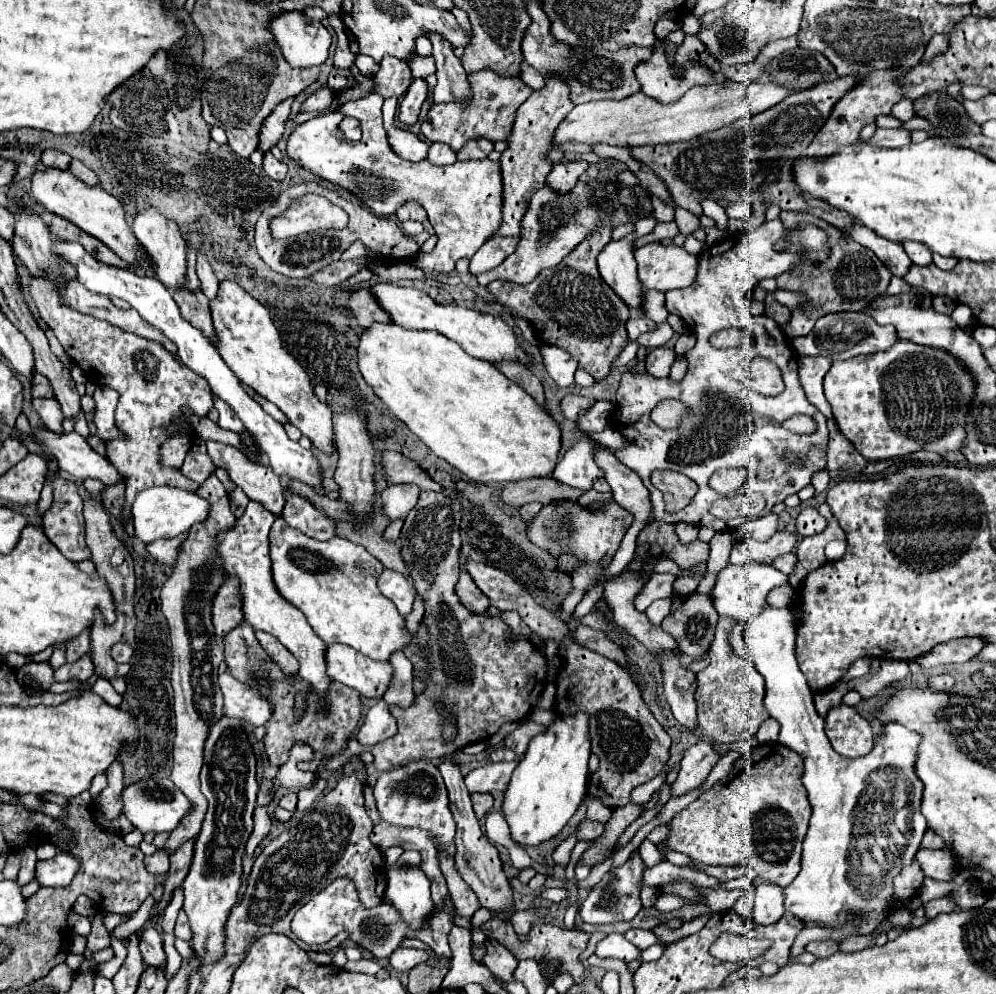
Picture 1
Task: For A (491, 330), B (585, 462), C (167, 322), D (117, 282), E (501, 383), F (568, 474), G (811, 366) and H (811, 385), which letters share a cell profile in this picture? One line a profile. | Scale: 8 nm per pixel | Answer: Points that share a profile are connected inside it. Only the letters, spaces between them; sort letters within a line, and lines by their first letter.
A
B F
C D
E
G H

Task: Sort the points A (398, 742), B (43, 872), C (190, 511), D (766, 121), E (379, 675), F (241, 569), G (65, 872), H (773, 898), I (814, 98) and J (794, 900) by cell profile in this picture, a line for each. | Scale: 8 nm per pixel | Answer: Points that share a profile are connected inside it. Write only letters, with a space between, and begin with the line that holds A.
A
B G
C
D I
E
F
H
J

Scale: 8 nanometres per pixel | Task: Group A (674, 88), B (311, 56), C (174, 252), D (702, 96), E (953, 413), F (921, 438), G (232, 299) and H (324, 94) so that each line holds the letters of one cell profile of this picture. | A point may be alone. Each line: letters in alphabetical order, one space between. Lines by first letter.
A
B
C
D
E F
G
H

